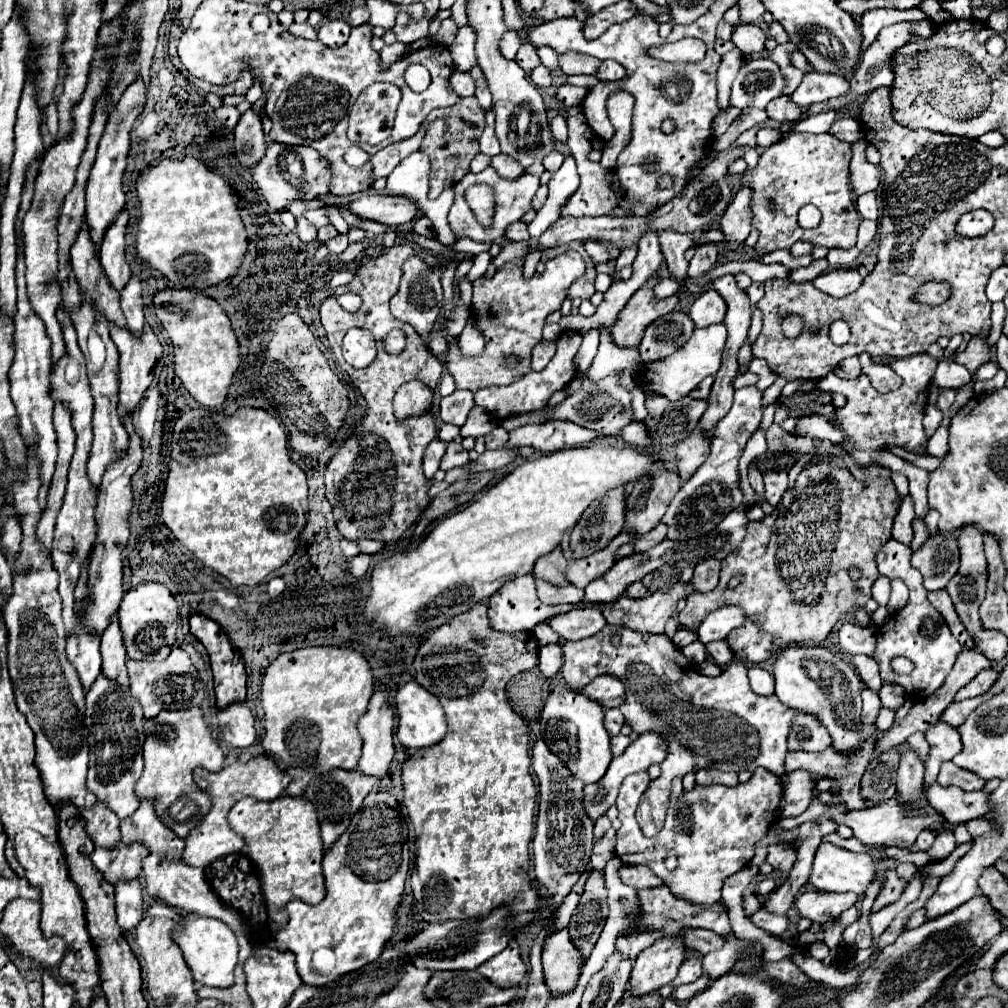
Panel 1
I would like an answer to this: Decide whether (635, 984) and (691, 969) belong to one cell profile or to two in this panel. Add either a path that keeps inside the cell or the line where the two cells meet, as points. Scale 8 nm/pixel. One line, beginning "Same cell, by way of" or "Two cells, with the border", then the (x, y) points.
Two cells, with the border (659, 992), (676, 978), (680, 966), (684, 963), (688, 953)

